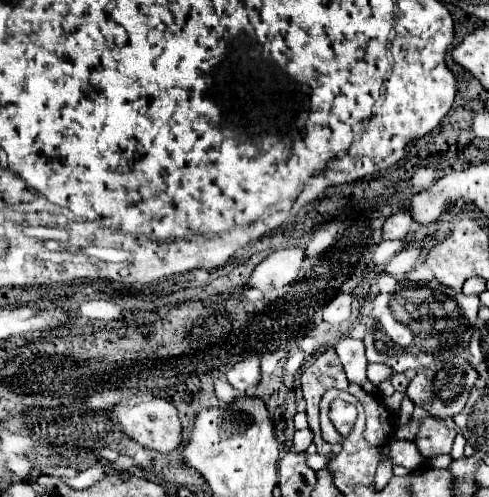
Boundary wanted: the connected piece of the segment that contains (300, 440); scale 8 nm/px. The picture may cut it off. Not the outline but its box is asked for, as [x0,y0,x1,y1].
[294,429,312,453]

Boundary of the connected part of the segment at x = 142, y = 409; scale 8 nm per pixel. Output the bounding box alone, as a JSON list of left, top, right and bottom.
[112,395,180,453]

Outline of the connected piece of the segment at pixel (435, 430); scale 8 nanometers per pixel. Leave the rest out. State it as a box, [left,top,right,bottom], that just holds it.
[414,417,456,459]

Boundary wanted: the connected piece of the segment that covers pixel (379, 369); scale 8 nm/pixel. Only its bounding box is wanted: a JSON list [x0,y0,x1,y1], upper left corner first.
[368,363,392,385]

